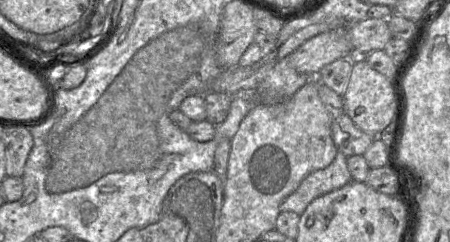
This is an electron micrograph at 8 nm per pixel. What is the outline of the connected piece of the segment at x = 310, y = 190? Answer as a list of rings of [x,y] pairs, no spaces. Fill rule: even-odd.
[[[337,151],[335,158],[326,168],[308,174],[298,188],[282,201],[280,212],[292,211],[301,216],[312,200],[345,186],[351,180],[347,157]]]

